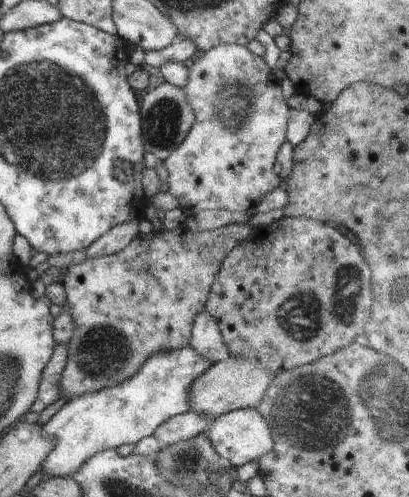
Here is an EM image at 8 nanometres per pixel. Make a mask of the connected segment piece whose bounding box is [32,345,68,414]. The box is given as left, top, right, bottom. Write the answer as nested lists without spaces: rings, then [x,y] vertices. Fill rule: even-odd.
[[[57,345],[48,366],[44,370],[41,379],[40,394],[37,402],[33,404],[32,410],[40,414],[44,408],[54,404],[58,400],[58,384],[62,388],[62,376],[68,362],[68,346]]]

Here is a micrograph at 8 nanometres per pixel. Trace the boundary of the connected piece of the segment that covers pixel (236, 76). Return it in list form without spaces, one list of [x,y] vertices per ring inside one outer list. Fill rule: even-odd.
[[[221,44],[198,54],[198,60],[192,64],[189,68],[189,79],[186,86],[182,88],[185,92],[186,98],[192,107],[195,114],[194,122],[191,129],[188,131],[186,138],[180,143],[178,148],[174,149],[174,152],[170,153],[170,156],[163,162],[168,171],[168,185],[169,191],[174,198],[178,199],[180,207],[183,210],[187,210],[189,213],[198,212],[202,210],[213,211],[218,209],[224,209],[233,213],[245,213],[246,211],[256,210],[256,205],[268,194],[272,192],[276,187],[283,186],[283,179],[272,170],[274,162],[277,160],[277,154],[282,146],[282,143],[286,142],[287,136],[287,122],[289,119],[289,110],[291,109],[284,101],[282,97],[282,86],[280,79],[272,73],[270,67],[266,64],[262,57],[256,56],[247,46],[235,45],[235,44]]]

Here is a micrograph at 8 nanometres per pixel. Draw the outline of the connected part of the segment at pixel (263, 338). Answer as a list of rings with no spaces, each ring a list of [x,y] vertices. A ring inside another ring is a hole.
[[[287,216],[255,228],[248,239],[228,253],[212,283],[204,308],[216,321],[232,357],[252,363],[258,360],[262,370],[276,374],[316,362],[356,343],[356,336],[368,325],[372,306],[372,273],[351,238],[341,234],[335,226]],[[235,295],[246,304],[244,310],[234,310]]]

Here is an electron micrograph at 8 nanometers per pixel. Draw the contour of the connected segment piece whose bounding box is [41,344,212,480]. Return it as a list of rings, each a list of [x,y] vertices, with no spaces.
[[[188,344],[178,351],[163,351],[151,356],[140,371],[120,386],[69,400],[41,428],[46,437],[54,439],[53,449],[41,464],[42,480],[71,477],[103,450],[152,437],[158,426],[170,417],[189,410],[191,386],[210,366],[212,363],[200,357]]]

